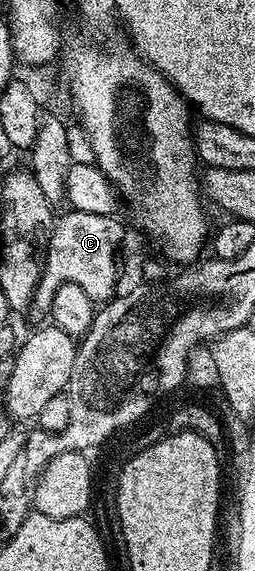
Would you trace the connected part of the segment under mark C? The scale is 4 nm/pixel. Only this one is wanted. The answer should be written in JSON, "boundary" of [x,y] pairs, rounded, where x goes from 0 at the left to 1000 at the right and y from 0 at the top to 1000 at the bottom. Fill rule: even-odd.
{"boundary":[[[259,368],[212,387],[196,422],[165,457],[165,475],[149,485],[141,515],[118,531],[114,559],[192,555],[204,522],[220,508],[251,497],[294,497],[373,529],[416,529],[467,510],[463,440],[478,434],[478,392],[459,377],[329,375]]]}

